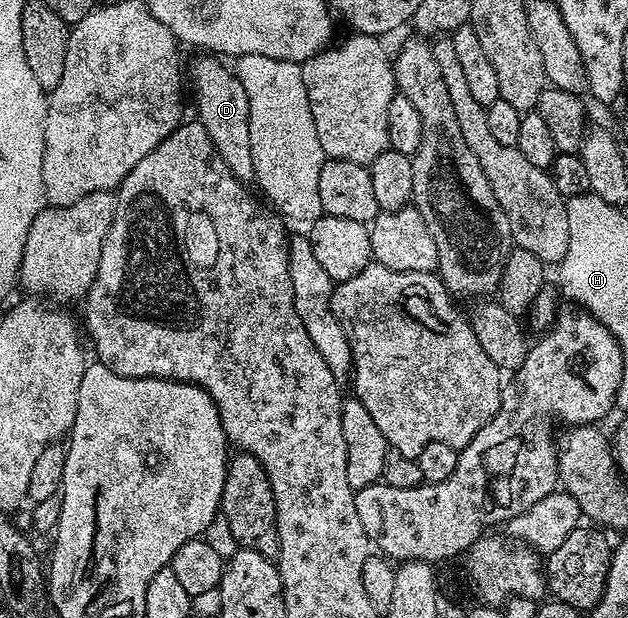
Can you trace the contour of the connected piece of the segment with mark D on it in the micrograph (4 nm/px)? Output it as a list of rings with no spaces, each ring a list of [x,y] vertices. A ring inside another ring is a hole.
[[[199,55],[191,65],[189,85],[195,88],[195,109],[197,119],[209,131],[209,139],[213,139],[213,147],[217,147],[217,155],[240,179],[251,179],[255,176],[253,167],[253,143],[249,143],[249,95],[245,95],[245,87],[241,87],[241,79],[235,74],[230,64],[224,63],[215,55]]]

